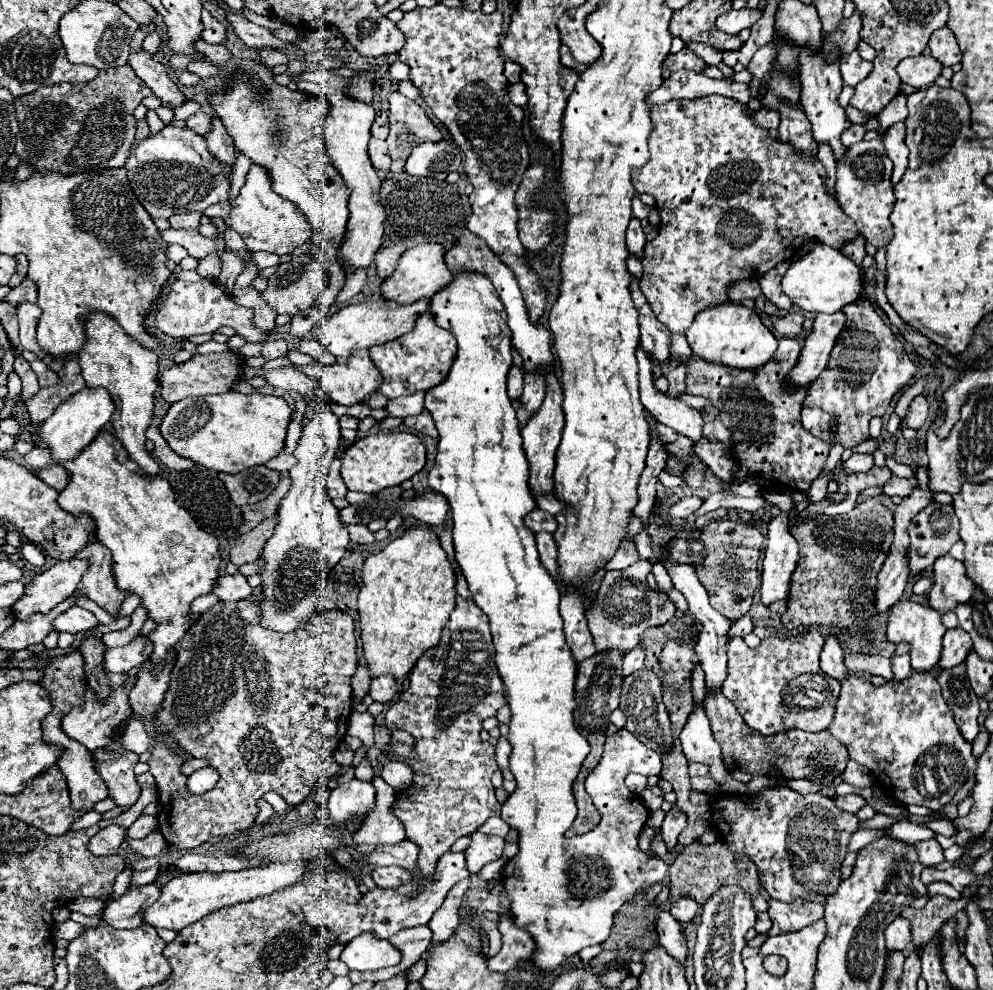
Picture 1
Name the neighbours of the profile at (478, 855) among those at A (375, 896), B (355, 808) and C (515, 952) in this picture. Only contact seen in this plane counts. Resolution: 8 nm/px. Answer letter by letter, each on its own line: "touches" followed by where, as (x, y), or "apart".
A: touches (465, 863)
B: apart
C: apart

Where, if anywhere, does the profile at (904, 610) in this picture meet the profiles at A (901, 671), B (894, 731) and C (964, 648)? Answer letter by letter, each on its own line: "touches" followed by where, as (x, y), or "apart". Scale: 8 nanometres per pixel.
A: touches (910, 662)
B: touches (924, 671)
C: touches (941, 648)

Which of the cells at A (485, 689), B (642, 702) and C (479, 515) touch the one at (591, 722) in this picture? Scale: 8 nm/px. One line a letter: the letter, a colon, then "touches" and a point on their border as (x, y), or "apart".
A: apart
B: touches (620, 692)
C: touches (574, 720)

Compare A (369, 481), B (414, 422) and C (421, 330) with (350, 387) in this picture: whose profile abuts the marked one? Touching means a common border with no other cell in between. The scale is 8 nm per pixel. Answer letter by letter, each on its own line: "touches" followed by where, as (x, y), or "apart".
A: apart
B: apart
C: touches (376, 367)

